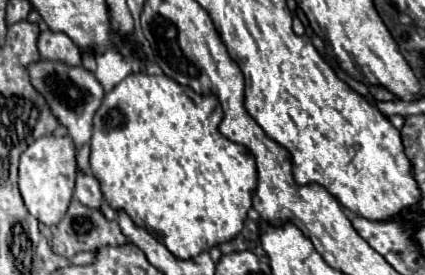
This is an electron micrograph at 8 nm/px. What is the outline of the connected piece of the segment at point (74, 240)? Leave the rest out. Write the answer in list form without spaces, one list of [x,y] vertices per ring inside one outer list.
[[[75,197],[61,219],[61,223],[55,227],[53,243],[55,249],[59,249],[61,255],[71,259],[73,253],[79,251],[93,251],[103,245],[127,245],[131,243],[117,223],[111,223],[103,217],[101,211],[83,207]]]

